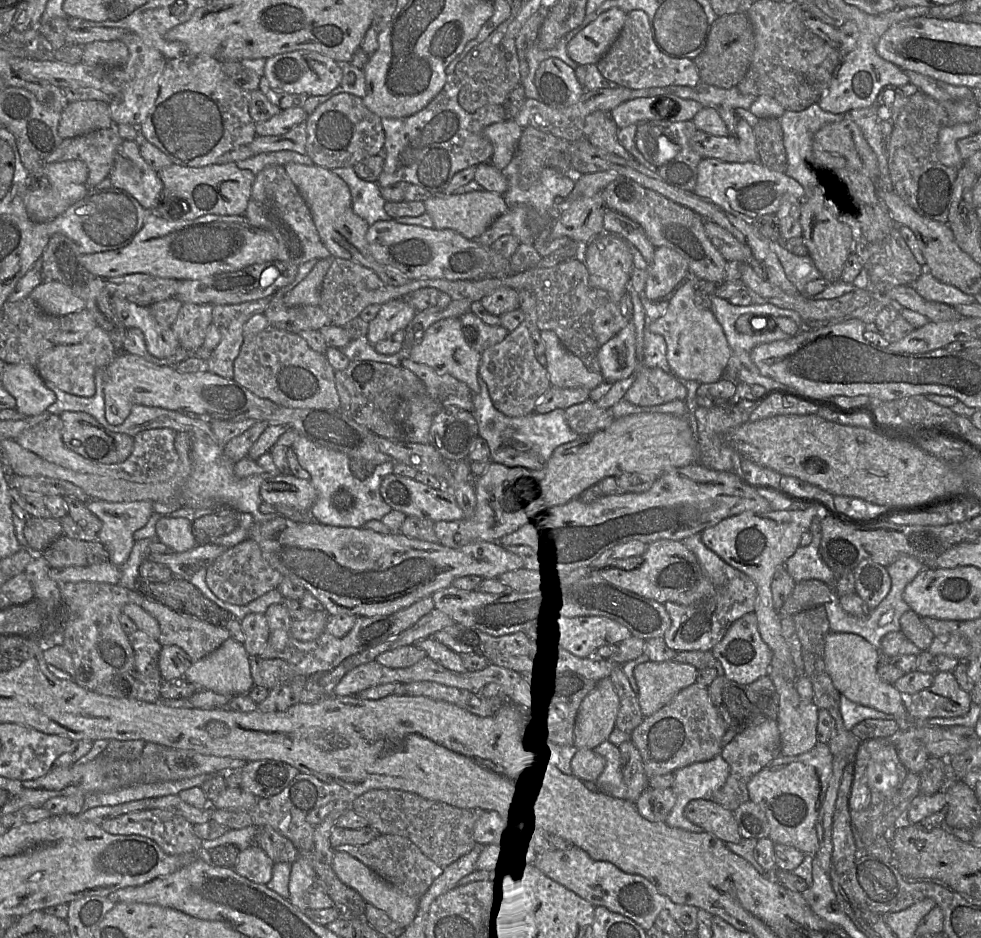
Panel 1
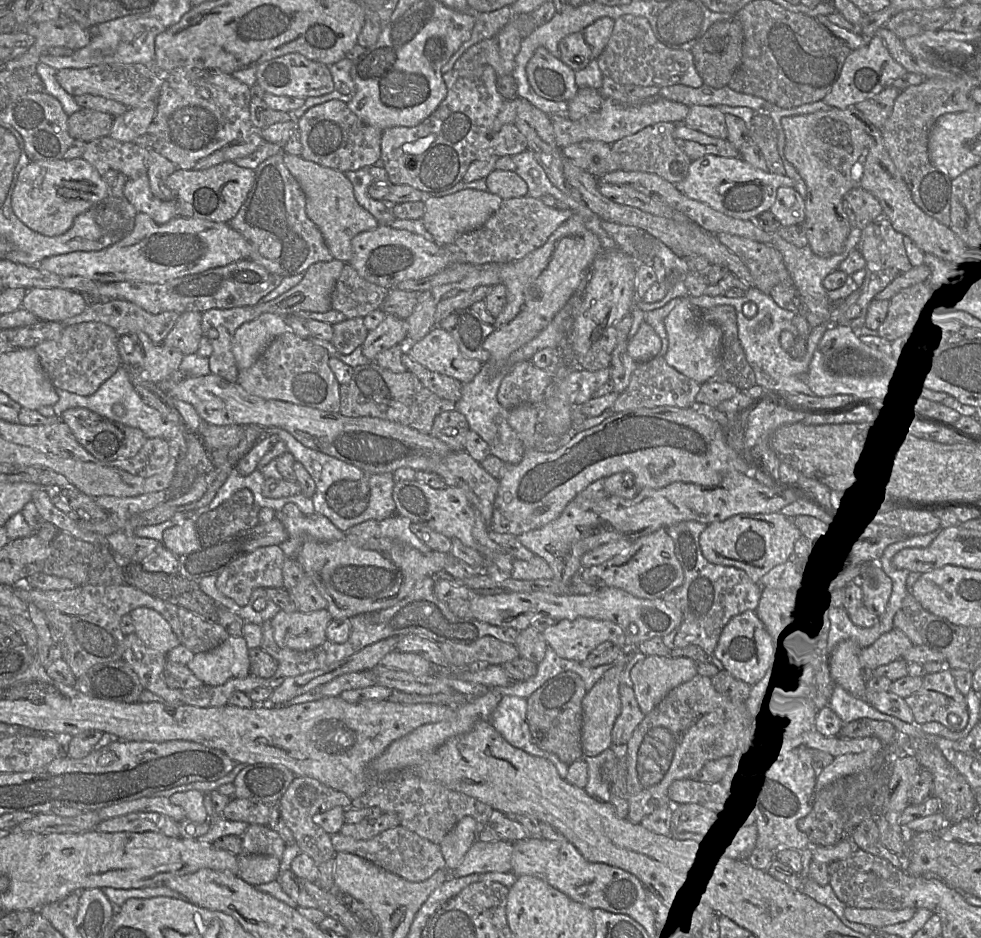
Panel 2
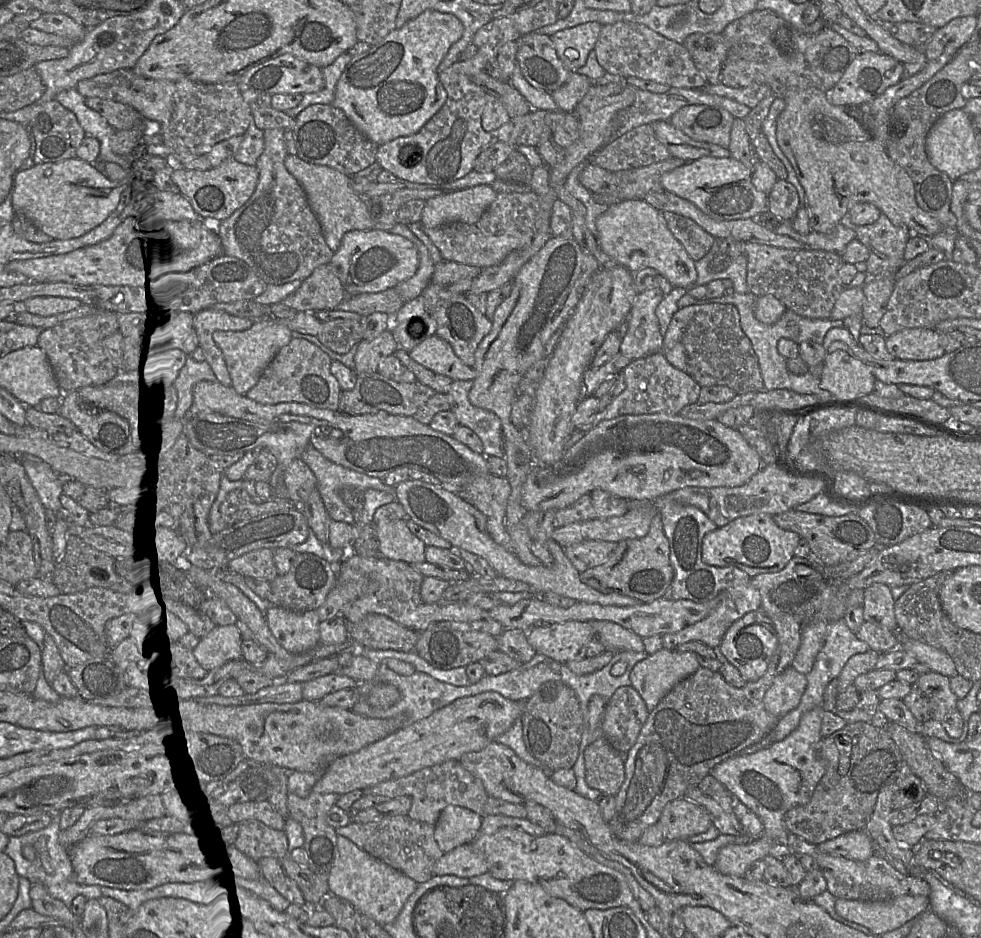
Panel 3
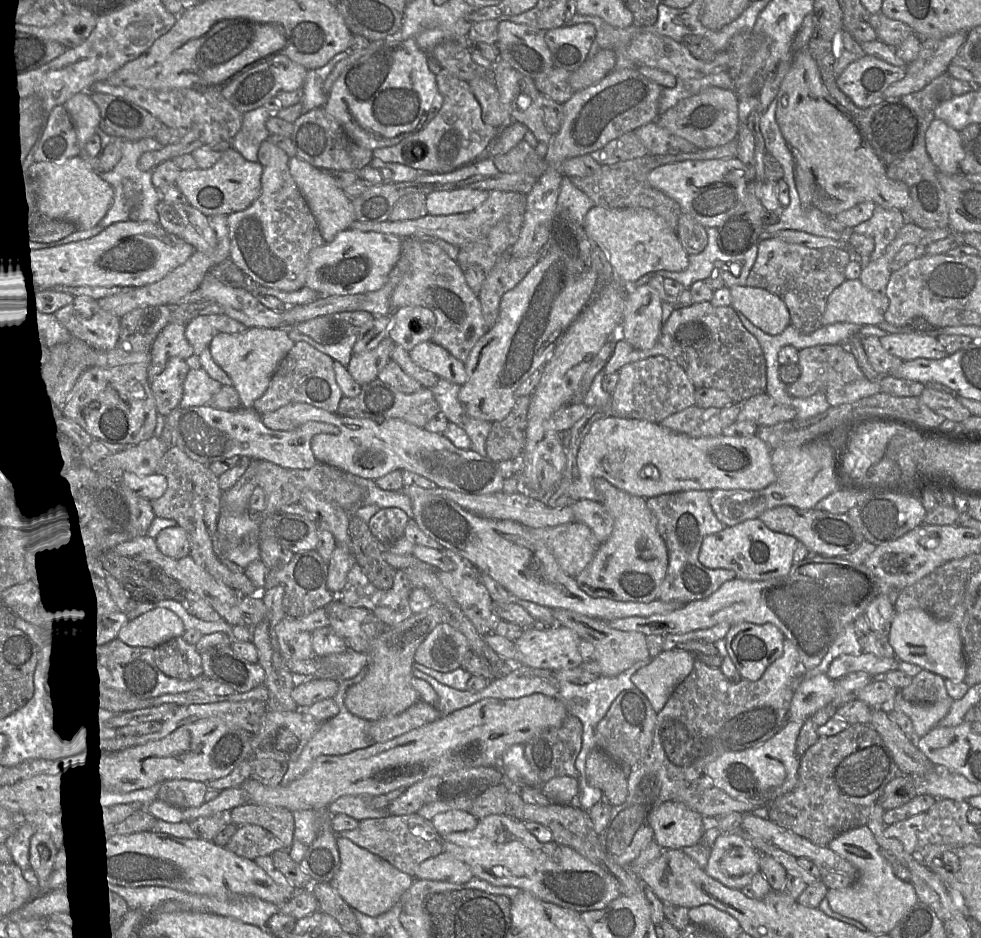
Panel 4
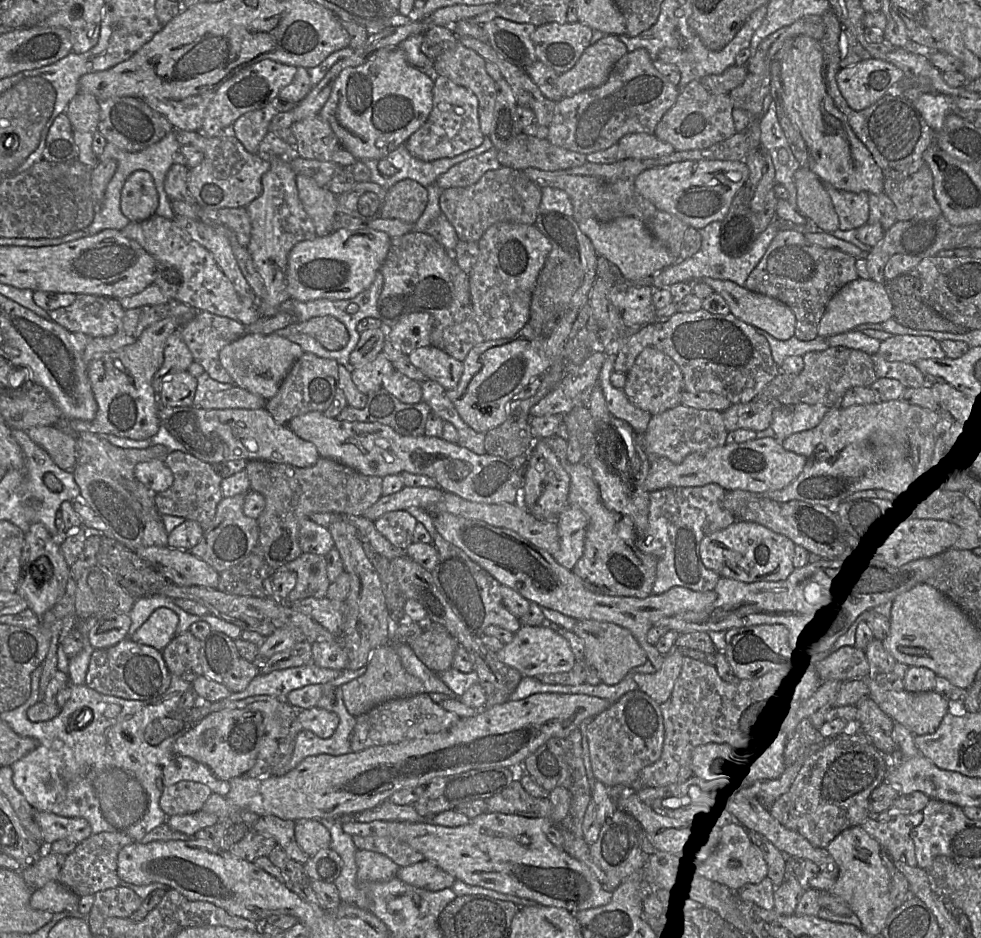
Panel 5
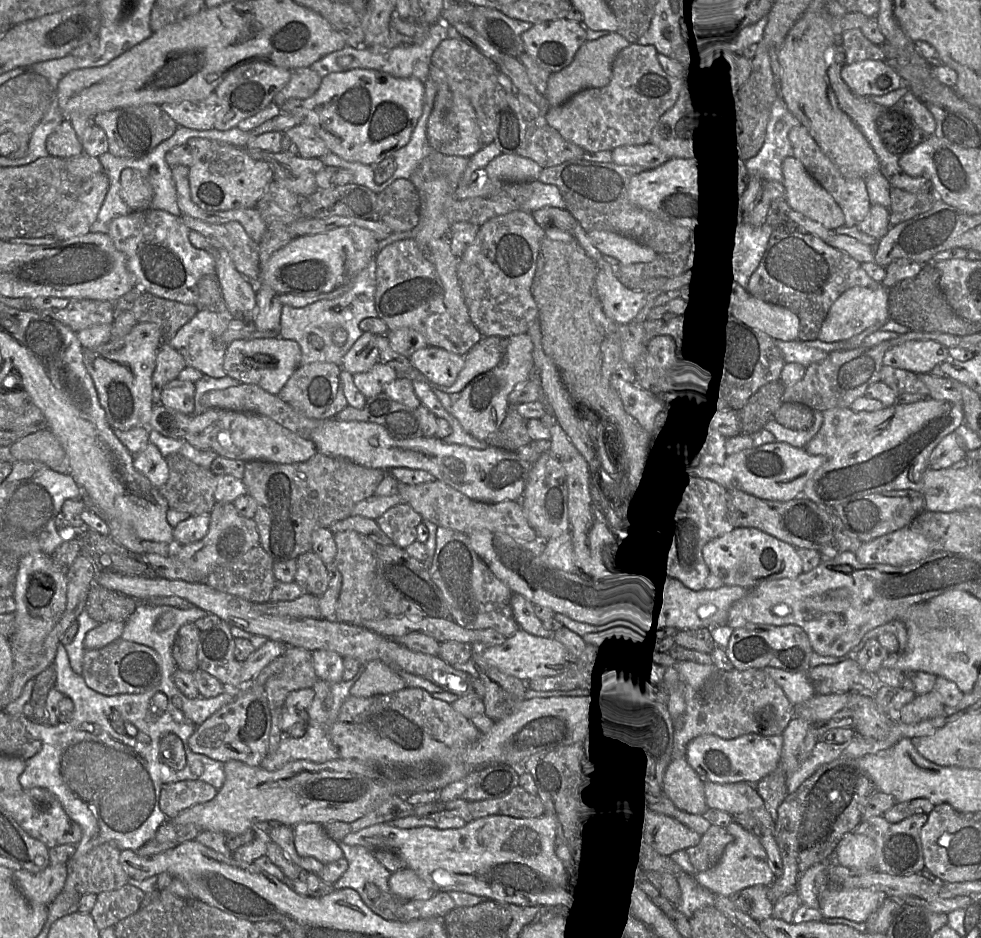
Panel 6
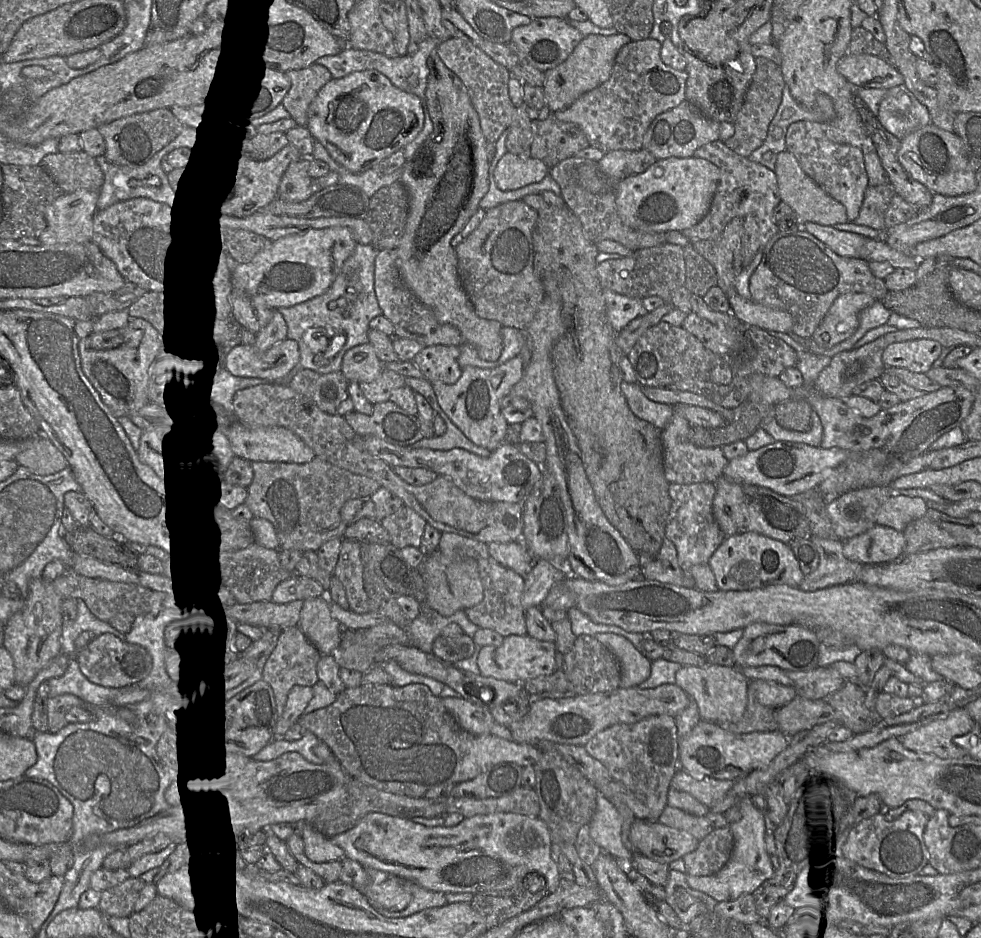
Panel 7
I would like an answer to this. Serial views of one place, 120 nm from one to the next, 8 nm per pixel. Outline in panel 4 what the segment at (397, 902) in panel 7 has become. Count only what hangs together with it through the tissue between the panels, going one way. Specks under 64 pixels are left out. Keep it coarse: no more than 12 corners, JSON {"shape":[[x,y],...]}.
{"shape":[[444,850],[420,863],[419,880],[464,884],[467,864]]}

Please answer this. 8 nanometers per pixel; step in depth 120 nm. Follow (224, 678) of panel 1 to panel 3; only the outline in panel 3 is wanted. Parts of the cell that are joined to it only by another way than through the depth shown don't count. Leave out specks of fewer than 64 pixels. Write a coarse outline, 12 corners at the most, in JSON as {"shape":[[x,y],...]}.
{"shape":[[236,625],[216,626],[192,653],[209,672],[241,660]]}

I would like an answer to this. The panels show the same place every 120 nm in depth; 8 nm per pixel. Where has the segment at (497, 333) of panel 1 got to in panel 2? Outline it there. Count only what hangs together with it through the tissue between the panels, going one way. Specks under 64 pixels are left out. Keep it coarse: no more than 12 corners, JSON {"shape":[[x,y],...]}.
{"shape":[[472,307],[452,312],[439,326],[465,357],[490,360],[483,343],[494,326]]}

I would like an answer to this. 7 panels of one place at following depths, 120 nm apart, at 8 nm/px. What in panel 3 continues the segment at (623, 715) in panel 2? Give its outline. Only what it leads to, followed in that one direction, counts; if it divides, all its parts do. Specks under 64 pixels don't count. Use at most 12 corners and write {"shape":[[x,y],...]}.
{"shape":[[632,687],[608,701],[602,736],[622,754],[649,711]]}

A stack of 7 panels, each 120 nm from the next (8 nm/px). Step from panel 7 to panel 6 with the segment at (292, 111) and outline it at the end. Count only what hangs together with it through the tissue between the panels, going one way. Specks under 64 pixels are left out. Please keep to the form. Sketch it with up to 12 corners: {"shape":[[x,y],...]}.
{"shape":[[311,67],[290,70],[273,102],[307,99],[322,78]]}

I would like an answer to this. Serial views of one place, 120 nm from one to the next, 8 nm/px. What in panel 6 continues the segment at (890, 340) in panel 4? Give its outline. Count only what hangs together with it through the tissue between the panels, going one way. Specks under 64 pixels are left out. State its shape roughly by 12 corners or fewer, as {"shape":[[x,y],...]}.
{"shape":[[909,340],[889,348],[883,364],[931,373],[948,357],[937,341]]}

